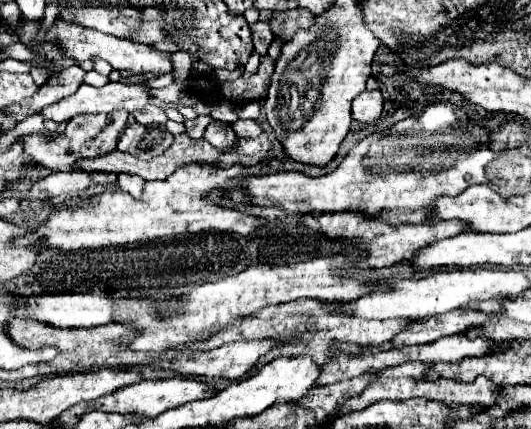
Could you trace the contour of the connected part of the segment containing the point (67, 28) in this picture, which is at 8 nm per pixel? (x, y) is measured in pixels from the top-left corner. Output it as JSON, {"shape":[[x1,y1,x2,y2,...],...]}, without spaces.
{"shape":[[56,19,54,27,48,31,46,41,48,43,60,43,60,47,64,49,64,55,74,57,78,61,104,59,116,71,130,71,132,75,142,75,142,73,164,75,164,73,172,73,172,61,166,57,166,53,162,53,158,49,152,49,150,45,118,39,114,35,104,35,104,33,100,33,96,29,88,29,88,27,82,27,82,25,76,25,76,23,68,23,68,21,62,21,62,19]]}

